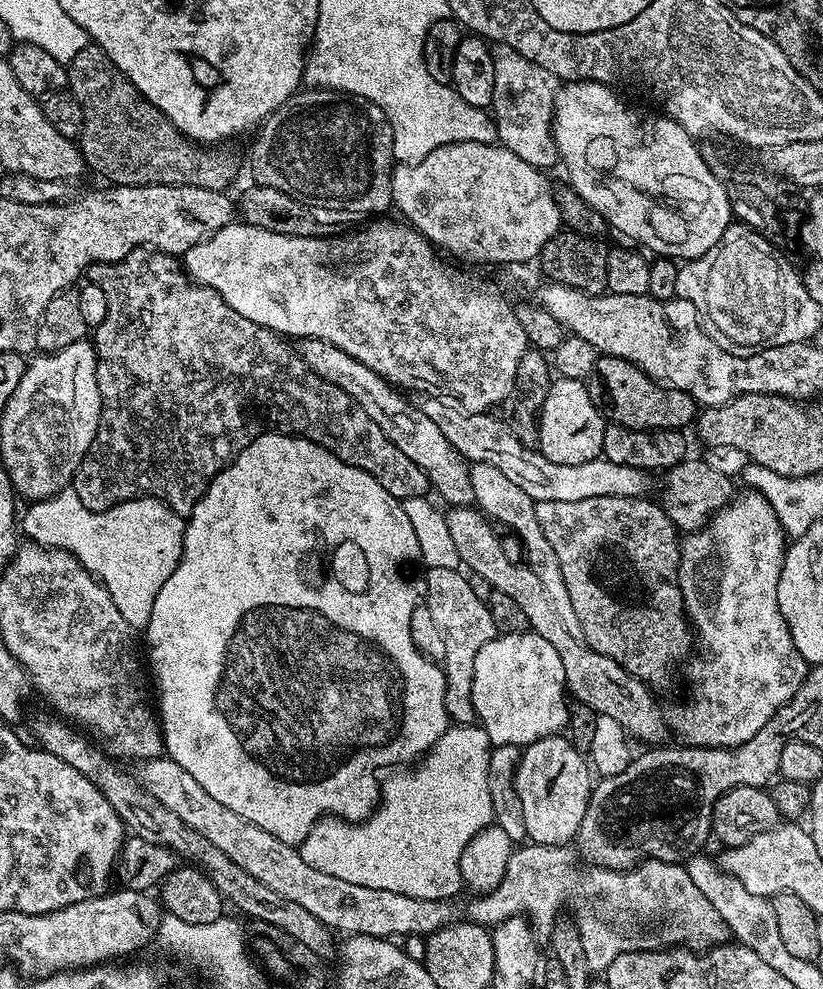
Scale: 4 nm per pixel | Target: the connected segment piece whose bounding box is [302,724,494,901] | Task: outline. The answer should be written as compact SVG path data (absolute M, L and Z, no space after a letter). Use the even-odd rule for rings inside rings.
M462 724L449 726L438 738L437 742L428 752L425 752L422 759L411 770L400 770L388 781L383 781L380 794L380 803L375 812L366 820L349 822L338 820L335 816L326 816L319 820L310 830L308 837L304 839L302 851L304 860L314 870L322 870L322 874L334 874L334 878L342 878L342 882L358 882L358 886L374 886L374 890L394 890L394 894L406 894L410 898L430 898L431 900L451 901L464 884L463 876L460 873L459 862L463 851L472 839L480 831L493 823L492 803L490 802L490 782L488 781L488 767L490 766L490 754L494 745L486 734L486 730L476 724Z

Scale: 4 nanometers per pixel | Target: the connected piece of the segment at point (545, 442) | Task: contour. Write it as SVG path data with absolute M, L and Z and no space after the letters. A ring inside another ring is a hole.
M560 376L553 379L546 402L542 402L538 451L550 462L562 462L562 466L578 466L578 462L601 459L605 427L606 417L597 401L590 398L587 383Z

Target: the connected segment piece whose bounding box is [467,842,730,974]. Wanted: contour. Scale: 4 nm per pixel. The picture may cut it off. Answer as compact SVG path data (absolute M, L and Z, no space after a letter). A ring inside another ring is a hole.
M525 843L517 847L509 858L505 876L496 889L477 895L468 908L467 919L473 924L495 926L507 920L509 916L522 916L534 925L540 934L551 933L558 923L560 911L564 904L572 900L572 912L576 915L574 927L578 930L582 950L586 950L586 962L590 962L593 973L603 973L618 958L618 954L627 952L658 952L661 948L683 946L689 950L707 950L717 944L725 943L730 933L722 914L710 906L710 898L690 882L687 867L680 864L667 864L661 860L645 859L635 868L625 868L624 871L584 866L581 872L576 872L577 853L571 852L571 847L562 844Z

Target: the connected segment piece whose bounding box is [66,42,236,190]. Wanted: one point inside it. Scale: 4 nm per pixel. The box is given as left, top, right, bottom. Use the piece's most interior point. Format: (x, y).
(125, 136)

